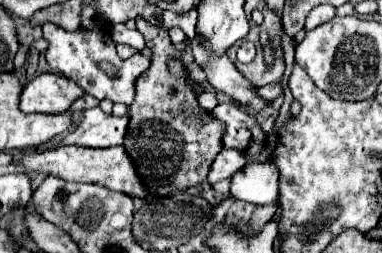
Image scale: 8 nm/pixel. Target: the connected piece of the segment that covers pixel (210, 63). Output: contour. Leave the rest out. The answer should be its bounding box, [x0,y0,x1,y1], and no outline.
[190,38,270,112]

